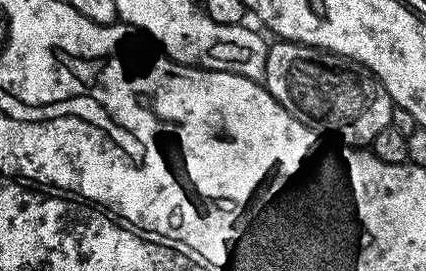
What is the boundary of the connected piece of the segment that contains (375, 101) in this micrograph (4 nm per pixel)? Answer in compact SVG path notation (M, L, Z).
M272 40L267 46L262 84L266 85L269 95L273 95L273 99L277 99L277 103L281 103L285 111L289 111L289 115L293 115L301 123L305 123L305 127L324 138L336 137L340 146L370 146L371 141L377 139L377 135L381 135L381 131L391 128L391 116L395 105L387 88L361 63L331 53L328 49L302 45L296 41Z

